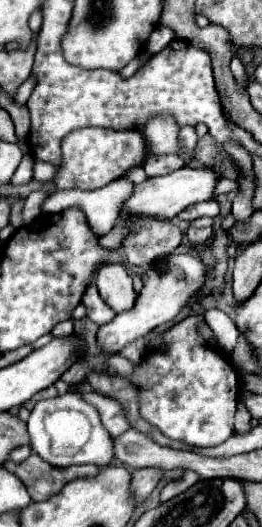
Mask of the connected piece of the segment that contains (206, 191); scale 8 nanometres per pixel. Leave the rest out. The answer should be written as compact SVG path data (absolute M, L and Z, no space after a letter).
M184 166L172 174L150 178L142 184L134 186L134 196L126 202L126 214L144 214L144 216L158 216L158 218L174 218L184 208L214 198L214 190L218 180L222 178L220 170L214 168L190 168Z

